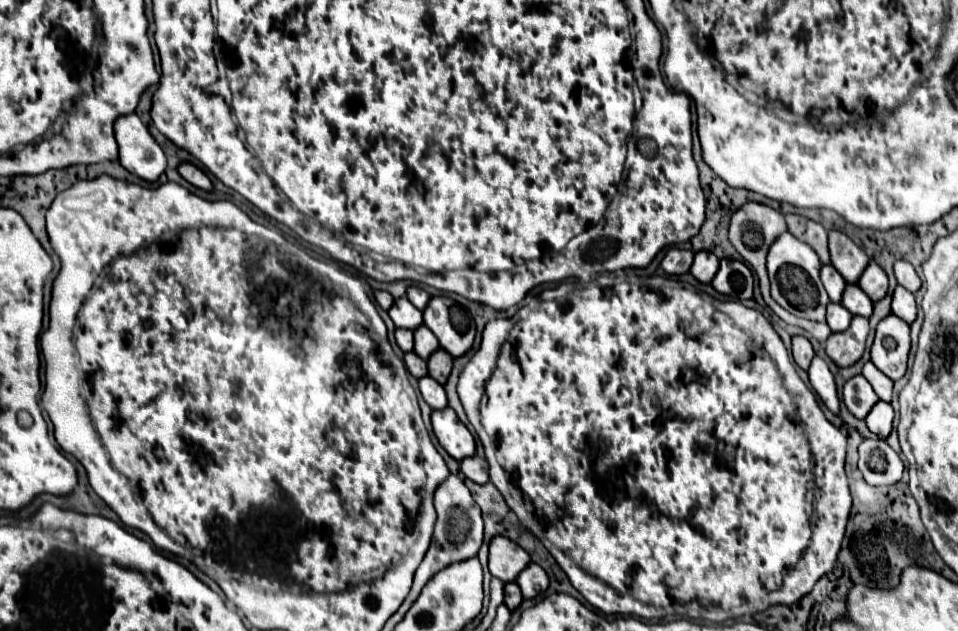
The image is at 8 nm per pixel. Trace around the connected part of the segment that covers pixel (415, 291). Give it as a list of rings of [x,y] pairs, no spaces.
[[[408,288],[408,294],[406,298],[418,308],[418,310],[424,310],[428,306],[428,300],[430,300],[430,294],[420,290],[420,288]]]

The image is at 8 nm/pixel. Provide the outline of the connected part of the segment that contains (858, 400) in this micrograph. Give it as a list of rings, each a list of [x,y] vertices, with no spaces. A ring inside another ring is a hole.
[[[854,376],[844,384],[842,400],[856,418],[866,418],[872,406],[878,402],[878,396],[864,376]]]

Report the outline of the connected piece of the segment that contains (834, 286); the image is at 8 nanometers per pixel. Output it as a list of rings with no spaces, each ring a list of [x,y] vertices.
[[[826,264],[826,266],[822,266],[820,276],[822,276],[822,284],[824,284],[826,292],[828,292],[830,302],[840,302],[842,300],[842,290],[846,288],[846,282],[836,272],[836,268],[832,264]]]

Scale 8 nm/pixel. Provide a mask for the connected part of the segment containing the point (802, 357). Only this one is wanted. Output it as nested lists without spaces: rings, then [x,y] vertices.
[[[796,336],[792,338],[792,356],[794,356],[794,362],[802,368],[802,370],[808,370],[812,358],[814,358],[814,350],[812,350],[812,344],[802,338],[802,336]]]

